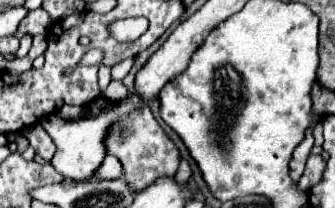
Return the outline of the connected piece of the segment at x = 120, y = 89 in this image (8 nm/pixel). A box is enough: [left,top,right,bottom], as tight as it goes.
[104,80,129,102]

